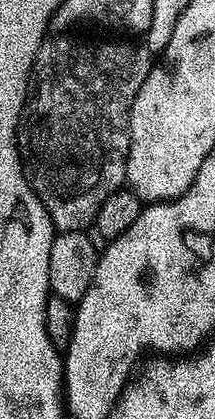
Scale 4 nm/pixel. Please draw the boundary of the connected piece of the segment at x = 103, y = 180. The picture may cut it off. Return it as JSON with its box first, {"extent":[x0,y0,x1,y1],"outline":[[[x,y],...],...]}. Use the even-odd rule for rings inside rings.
{"extent":[17,36,153,231],"outline":[[[71,36],[48,37],[42,44],[35,57],[35,69],[33,71],[33,89],[29,94],[29,101],[25,106],[25,113],[21,118],[21,125],[17,131],[17,141],[19,143],[19,157],[23,159],[23,168],[27,176],[27,181],[31,183],[35,190],[35,195],[46,208],[51,223],[56,231],[82,230],[86,231],[92,225],[97,216],[97,208],[105,204],[105,199],[113,196],[126,183],[127,180],[127,157],[131,147],[131,109],[133,100],[137,92],[141,92],[141,84],[149,76],[153,65],[152,51],[146,45],[137,43],[135,40],[111,40],[115,42],[74,42]]]}

